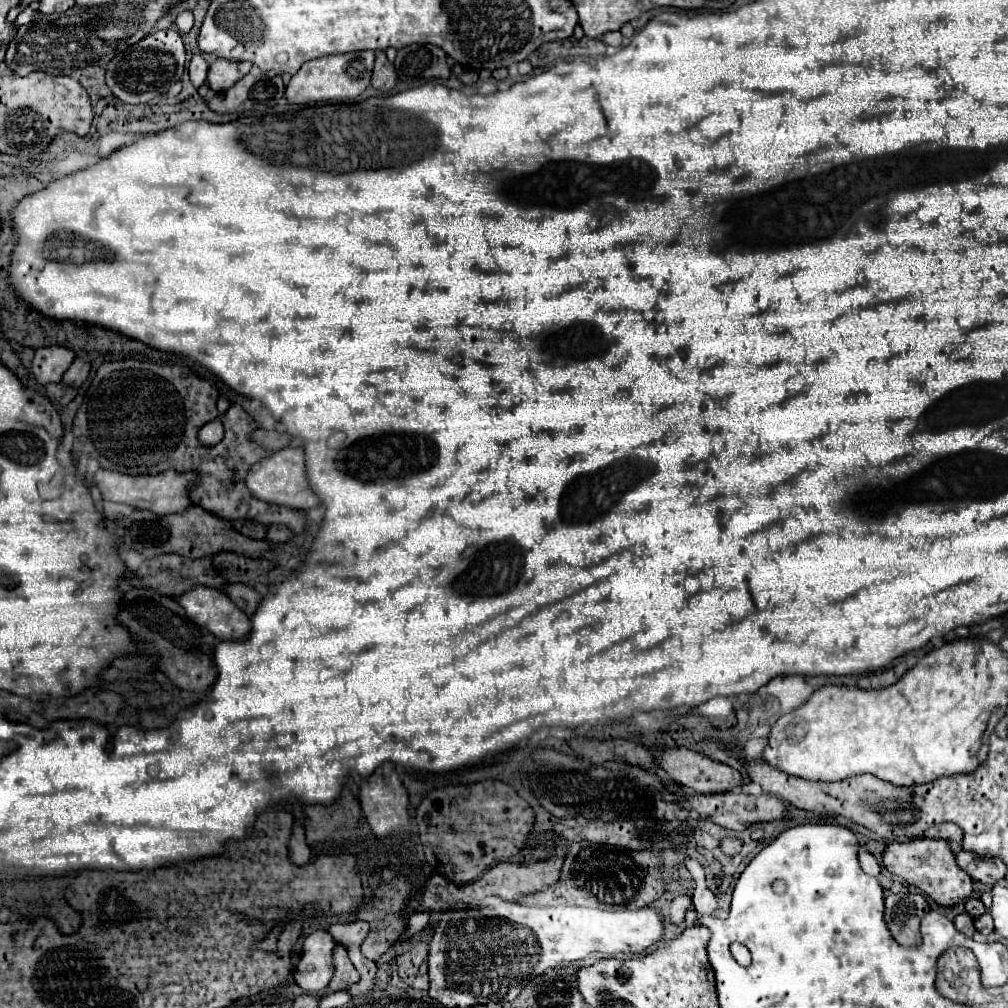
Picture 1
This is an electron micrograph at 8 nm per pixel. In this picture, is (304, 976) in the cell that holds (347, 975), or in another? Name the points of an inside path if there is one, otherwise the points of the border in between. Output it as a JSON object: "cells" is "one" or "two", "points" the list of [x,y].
{"cells":"two","points":[[328,991],[328,986],[331,977],[334,973],[332,964],[333,951],[339,943]]}

